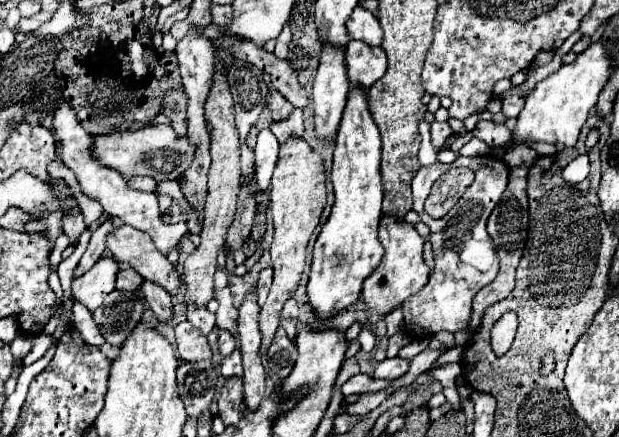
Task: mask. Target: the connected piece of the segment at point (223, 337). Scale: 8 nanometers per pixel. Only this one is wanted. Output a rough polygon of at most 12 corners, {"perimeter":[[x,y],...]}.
{"perimeter":[[218,330],[220,354],[228,356],[238,340],[228,330]]}

